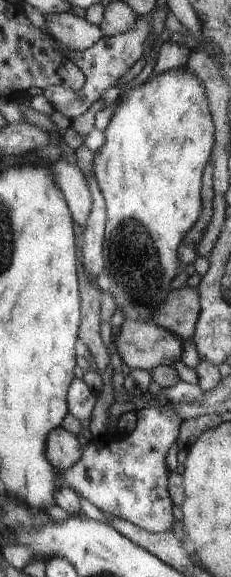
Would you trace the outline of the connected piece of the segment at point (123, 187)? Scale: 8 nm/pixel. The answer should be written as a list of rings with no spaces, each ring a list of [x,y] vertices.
[[[187,66],[172,68],[158,75],[153,75],[129,92],[122,90],[118,98],[118,103],[112,113],[108,127],[103,131],[105,133],[105,142],[102,147],[95,151],[93,161],[93,171],[96,176],[99,188],[105,199],[107,222],[105,225],[105,240],[103,256],[105,259],[105,273],[108,276],[108,291],[114,297],[117,309],[119,309],[125,319],[140,320],[141,322],[152,322],[155,311],[165,301],[170,291],[170,283],[176,277],[178,269],[178,247],[184,239],[184,235],[196,223],[202,211],[202,175],[206,164],[210,161],[210,151],[213,151],[214,145],[214,119],[210,117],[210,108],[206,99],[204,86],[198,78],[196,72],[190,70]]]

